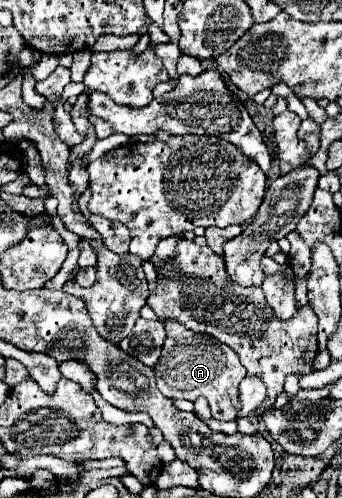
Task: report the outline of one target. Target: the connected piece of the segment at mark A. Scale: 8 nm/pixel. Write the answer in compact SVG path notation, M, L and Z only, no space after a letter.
M165 320L167 340L161 350L161 358L155 364L157 388L171 400L185 398L195 402L197 398L207 398L211 406L211 416L217 420L235 420L241 402L239 402L239 382L245 378L245 366L239 362L239 356L219 340L207 334L197 334L187 330L177 320Z

